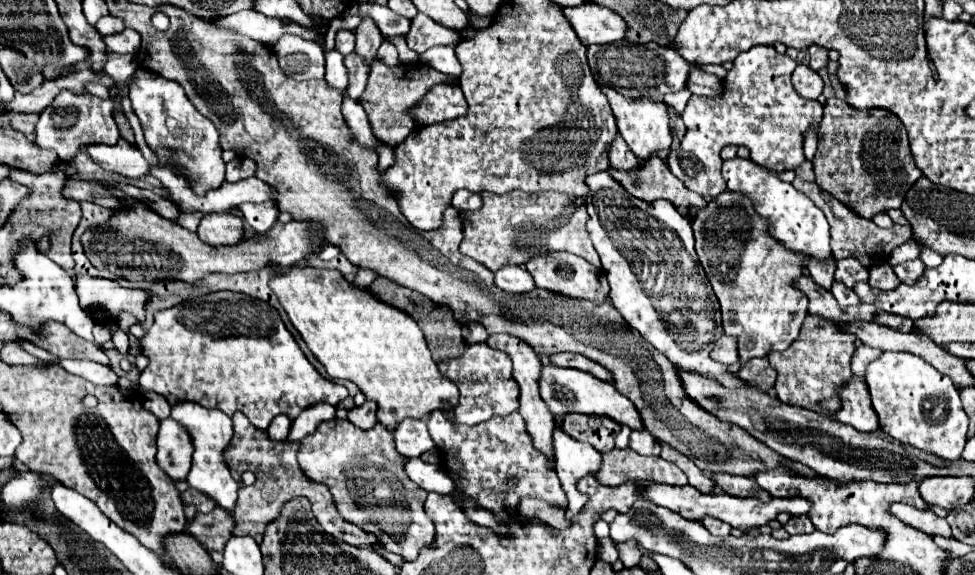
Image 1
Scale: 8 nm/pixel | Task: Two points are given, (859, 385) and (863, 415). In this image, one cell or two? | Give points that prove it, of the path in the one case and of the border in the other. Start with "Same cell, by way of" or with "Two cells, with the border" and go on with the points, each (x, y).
Same cell, by way of (864, 401)

